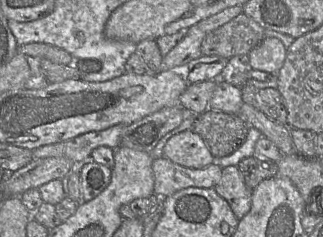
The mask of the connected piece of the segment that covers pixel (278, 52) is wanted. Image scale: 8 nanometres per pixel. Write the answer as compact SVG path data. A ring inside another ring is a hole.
M266 37L249 53L252 69L276 75L282 68L286 58L286 47L276 38Z

